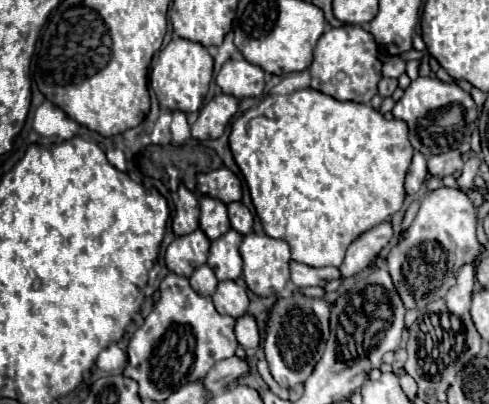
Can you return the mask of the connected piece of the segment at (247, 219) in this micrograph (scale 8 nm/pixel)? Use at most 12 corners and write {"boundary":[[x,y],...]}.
{"boundary":[[242,202],[228,206],[230,224],[238,234],[252,232],[252,214]]}

